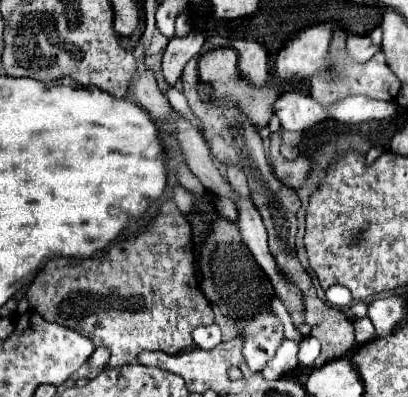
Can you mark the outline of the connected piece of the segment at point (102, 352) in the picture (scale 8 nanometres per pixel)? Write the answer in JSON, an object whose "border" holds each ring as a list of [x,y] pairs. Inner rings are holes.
{"border":[[[97,348],[93,354],[91,354],[91,358],[89,358],[89,364],[91,364],[91,368],[105,368],[105,364],[109,362],[109,348]]]}

